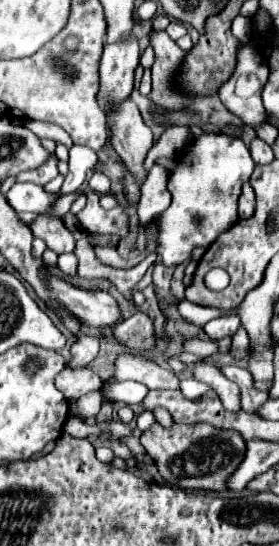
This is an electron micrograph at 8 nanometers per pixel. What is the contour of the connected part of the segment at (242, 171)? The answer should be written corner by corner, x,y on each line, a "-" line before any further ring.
202,133
176,155
176,161
178,161
178,167
170,173
170,179
168,179
168,189
172,193
172,205
162,213
158,221
160,231
158,231
156,253
162,257
164,265
180,265
188,261
194,247
210,247
212,241
216,241
220,233
224,233
230,225
238,221
240,189
250,179
256,167
242,139
226,135
226,133

